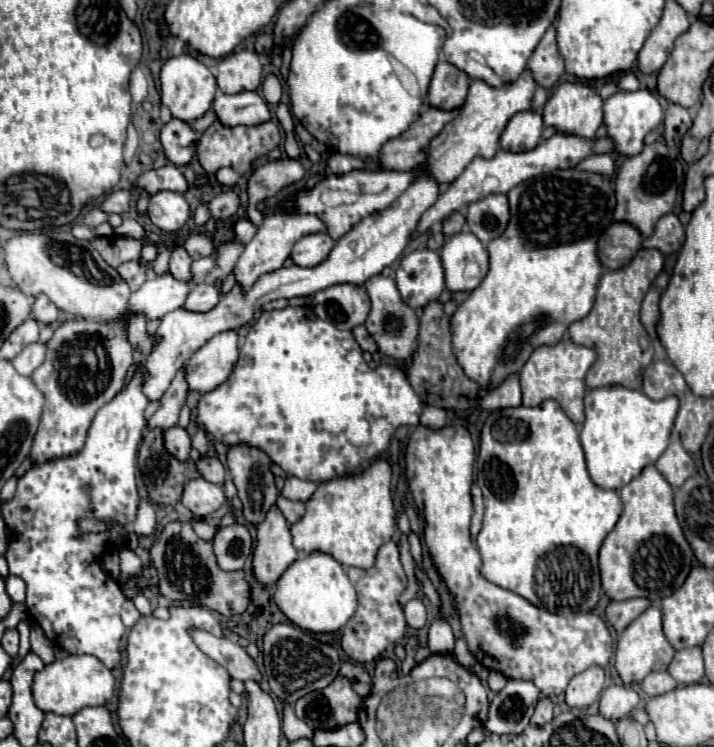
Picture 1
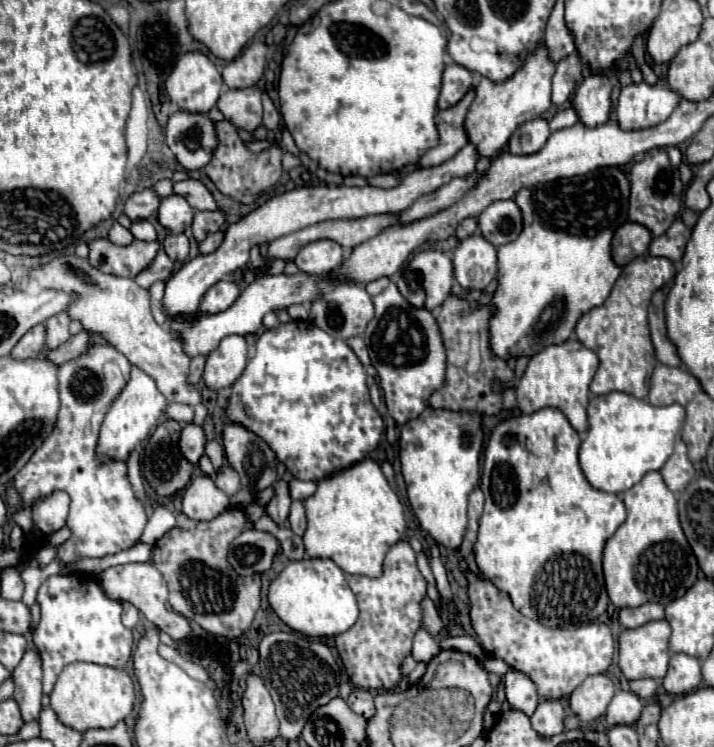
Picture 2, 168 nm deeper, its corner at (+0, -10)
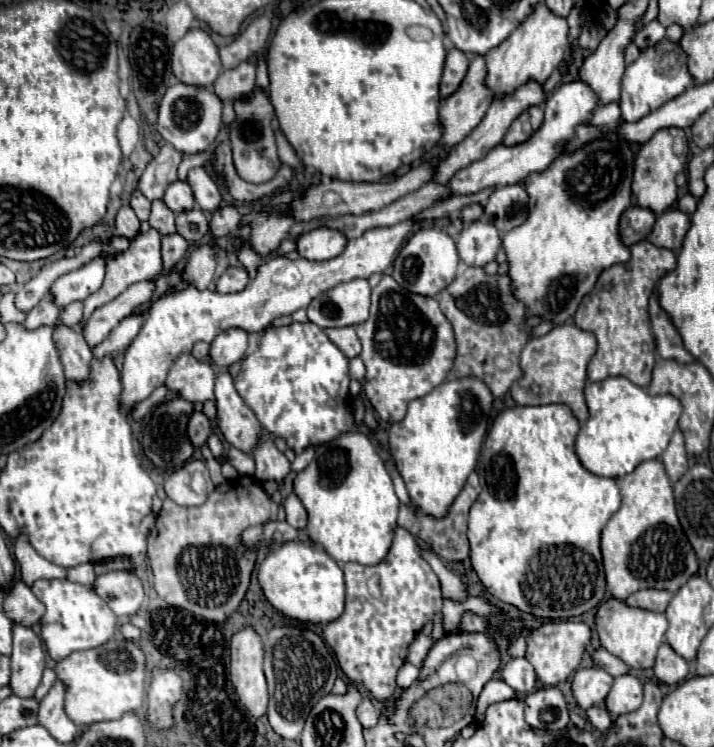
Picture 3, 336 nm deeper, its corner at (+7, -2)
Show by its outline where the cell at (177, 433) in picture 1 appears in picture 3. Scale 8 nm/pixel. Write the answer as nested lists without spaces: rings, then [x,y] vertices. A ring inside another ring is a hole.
[[[193,412],[189,422],[187,422],[187,438],[189,438],[189,442],[195,448],[199,448],[199,446],[203,446],[207,442],[209,434],[211,434],[211,426],[209,426],[207,416],[203,412]]]

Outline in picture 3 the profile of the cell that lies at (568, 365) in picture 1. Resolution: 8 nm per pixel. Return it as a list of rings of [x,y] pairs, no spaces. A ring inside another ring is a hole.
[[[563,324],[555,326],[541,338],[533,338],[521,352],[521,370],[523,376],[513,382],[511,396],[521,406],[535,406],[535,404],[567,404],[573,416],[583,424],[589,418],[587,404],[583,398],[583,388],[587,380],[587,364],[597,350],[595,336],[591,332],[579,330],[577,326]]]

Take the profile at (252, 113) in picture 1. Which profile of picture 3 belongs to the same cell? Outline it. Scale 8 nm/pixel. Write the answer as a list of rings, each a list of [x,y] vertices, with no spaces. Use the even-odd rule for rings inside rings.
[[[243,62],[235,70],[225,70],[213,84],[213,92],[221,102],[235,102],[249,96],[255,88],[255,64]]]

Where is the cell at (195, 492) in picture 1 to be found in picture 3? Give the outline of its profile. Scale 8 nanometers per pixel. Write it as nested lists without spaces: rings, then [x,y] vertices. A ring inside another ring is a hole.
[[[191,460],[165,478],[167,496],[181,506],[201,506],[213,490],[209,470],[201,460]]]

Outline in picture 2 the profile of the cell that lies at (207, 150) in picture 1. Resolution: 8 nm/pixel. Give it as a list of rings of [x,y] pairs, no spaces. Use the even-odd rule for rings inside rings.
[[[216,122],[216,132],[218,132],[220,142],[218,142],[218,148],[216,148],[210,164],[204,168],[204,172],[208,174],[208,178],[216,184],[216,188],[224,196],[228,196],[236,202],[242,202],[242,204],[256,202],[256,198],[264,190],[272,188],[280,180],[280,176],[282,176],[282,164],[280,164],[282,150],[274,144],[272,148],[258,152],[258,154],[248,152],[244,148],[244,142],[238,136],[236,128],[230,122]]]

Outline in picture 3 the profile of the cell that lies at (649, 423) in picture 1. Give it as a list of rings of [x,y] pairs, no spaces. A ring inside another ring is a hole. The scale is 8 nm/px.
[[[623,376],[607,378],[603,382],[589,382],[585,386],[585,400],[589,406],[589,420],[581,426],[577,440],[575,440],[575,452],[583,464],[585,470],[589,470],[595,476],[603,478],[621,478],[625,474],[631,474],[641,462],[653,460],[663,454],[667,448],[675,428],[677,420],[681,416],[681,402],[667,394],[667,396],[649,396],[643,388],[635,386]]]

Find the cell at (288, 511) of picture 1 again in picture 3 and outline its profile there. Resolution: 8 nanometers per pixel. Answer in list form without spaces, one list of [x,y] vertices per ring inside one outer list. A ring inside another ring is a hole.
[[[289,494],[285,498],[283,508],[285,508],[285,514],[287,514],[287,522],[293,528],[305,528],[305,524],[307,524],[307,512],[305,512],[301,500],[295,494]]]

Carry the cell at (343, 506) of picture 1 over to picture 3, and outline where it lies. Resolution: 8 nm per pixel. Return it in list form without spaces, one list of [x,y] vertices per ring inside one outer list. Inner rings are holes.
[[[347,432],[335,438],[335,442],[315,448],[315,456],[311,464],[295,478],[295,494],[299,496],[299,500],[303,502],[309,514],[309,522],[305,528],[307,536],[325,552],[329,552],[333,560],[373,566],[387,556],[387,550],[393,540],[393,532],[397,528],[399,500],[393,490],[393,480],[367,434]]]

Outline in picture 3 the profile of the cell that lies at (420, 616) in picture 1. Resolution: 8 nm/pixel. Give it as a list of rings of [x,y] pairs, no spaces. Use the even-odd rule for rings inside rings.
[[[419,632],[419,634],[415,636],[415,640],[411,642],[411,646],[409,646],[407,660],[409,660],[411,664],[415,664],[417,668],[421,668],[421,666],[423,666],[423,660],[425,660],[425,656],[427,656],[427,652],[429,652],[431,646],[433,646],[431,636],[425,636],[425,634]]]

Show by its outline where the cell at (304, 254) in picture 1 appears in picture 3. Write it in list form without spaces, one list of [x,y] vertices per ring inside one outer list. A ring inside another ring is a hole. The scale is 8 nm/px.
[[[311,230],[311,234],[303,234],[297,240],[297,252],[305,260],[329,260],[335,254],[343,252],[347,238],[339,234],[339,230]]]

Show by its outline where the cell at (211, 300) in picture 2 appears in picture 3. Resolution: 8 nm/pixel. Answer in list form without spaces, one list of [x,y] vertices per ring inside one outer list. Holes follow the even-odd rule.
[[[235,266],[235,268],[227,268],[215,282],[215,290],[221,294],[227,292],[239,292],[247,286],[249,278],[247,278],[247,270],[243,266]]]

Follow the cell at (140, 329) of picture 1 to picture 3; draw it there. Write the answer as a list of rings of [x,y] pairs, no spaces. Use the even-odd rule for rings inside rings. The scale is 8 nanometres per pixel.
[[[181,354],[169,368],[165,386],[177,392],[179,398],[187,402],[213,400],[215,370],[209,362],[195,360],[191,354]]]

